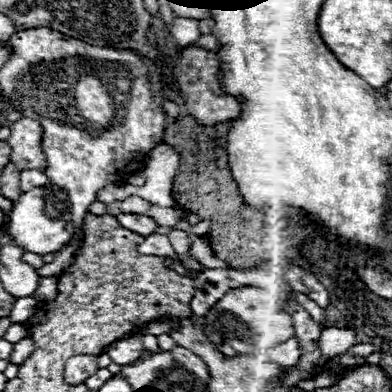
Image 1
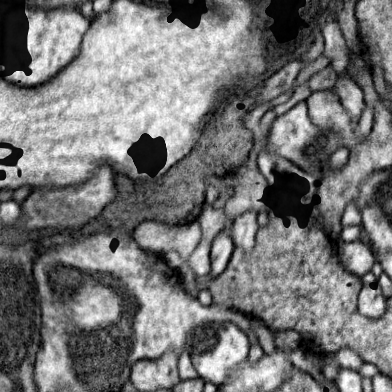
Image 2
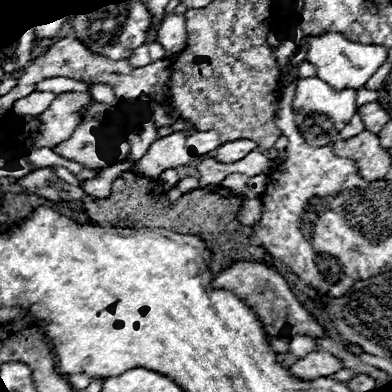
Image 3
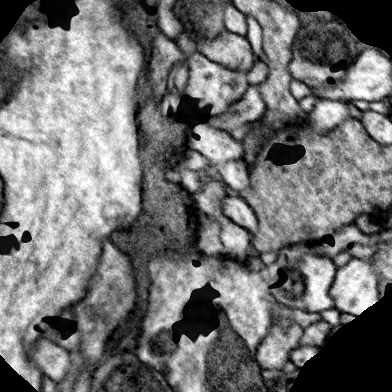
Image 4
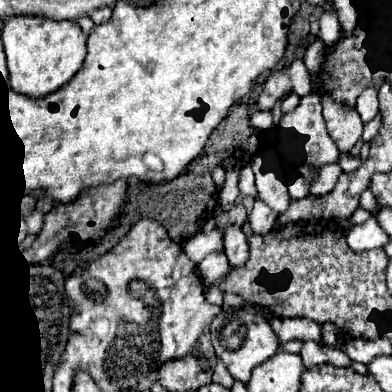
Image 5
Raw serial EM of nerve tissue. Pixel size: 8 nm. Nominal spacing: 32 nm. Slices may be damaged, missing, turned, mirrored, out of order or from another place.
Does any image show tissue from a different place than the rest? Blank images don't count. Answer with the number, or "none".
none

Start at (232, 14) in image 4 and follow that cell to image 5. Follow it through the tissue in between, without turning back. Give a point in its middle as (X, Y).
(367, 106)

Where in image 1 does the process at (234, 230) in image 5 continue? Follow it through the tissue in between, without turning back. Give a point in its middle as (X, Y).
(146, 226)

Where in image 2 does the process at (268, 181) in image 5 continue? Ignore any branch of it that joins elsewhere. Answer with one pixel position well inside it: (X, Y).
(252, 195)

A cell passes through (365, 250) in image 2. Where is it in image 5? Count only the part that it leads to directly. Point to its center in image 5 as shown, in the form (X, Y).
(363, 238)

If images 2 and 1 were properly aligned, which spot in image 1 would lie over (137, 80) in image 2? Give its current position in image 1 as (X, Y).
(323, 132)

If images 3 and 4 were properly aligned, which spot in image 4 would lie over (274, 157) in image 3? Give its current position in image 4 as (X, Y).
(250, 256)

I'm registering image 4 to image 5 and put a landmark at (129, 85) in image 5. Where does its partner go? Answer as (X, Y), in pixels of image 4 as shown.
(50, 165)

